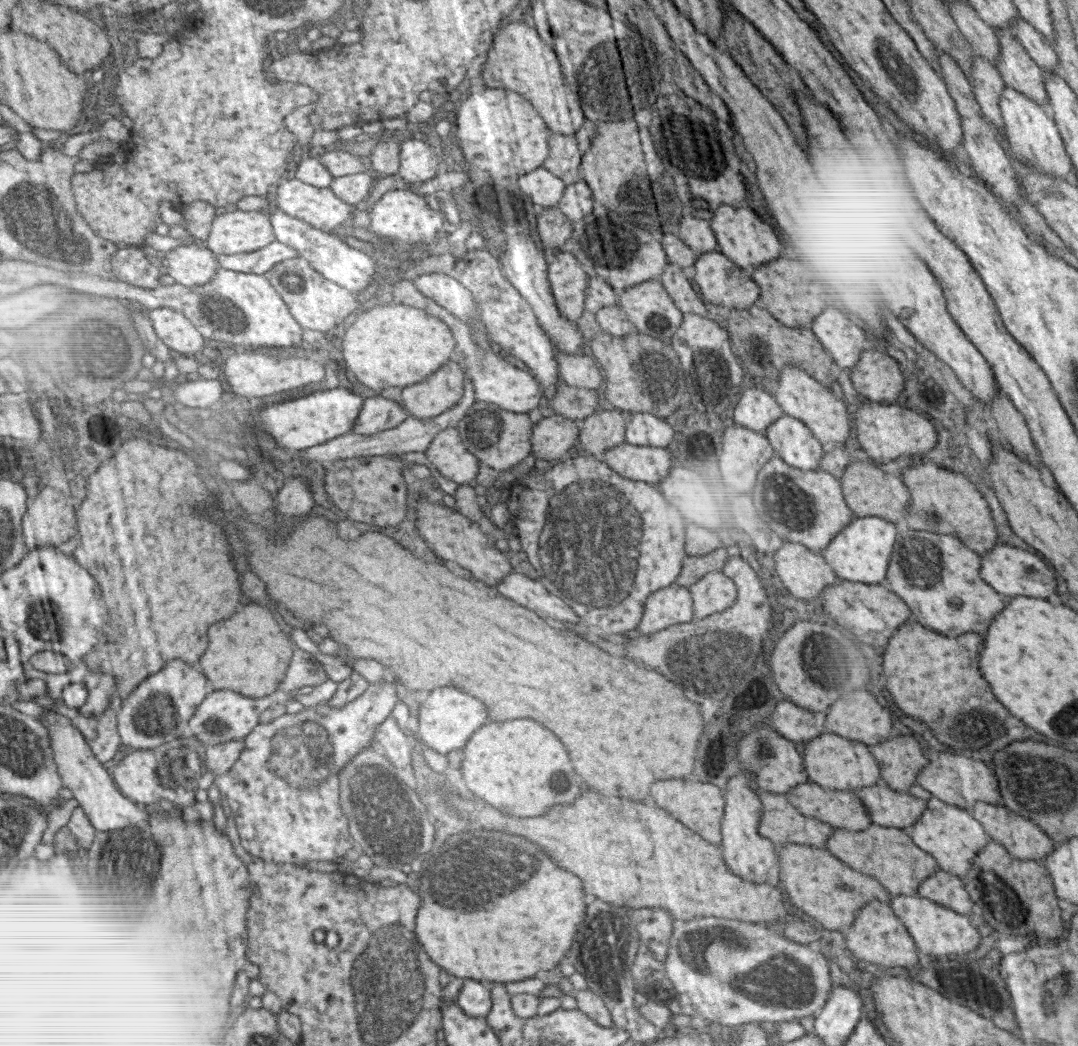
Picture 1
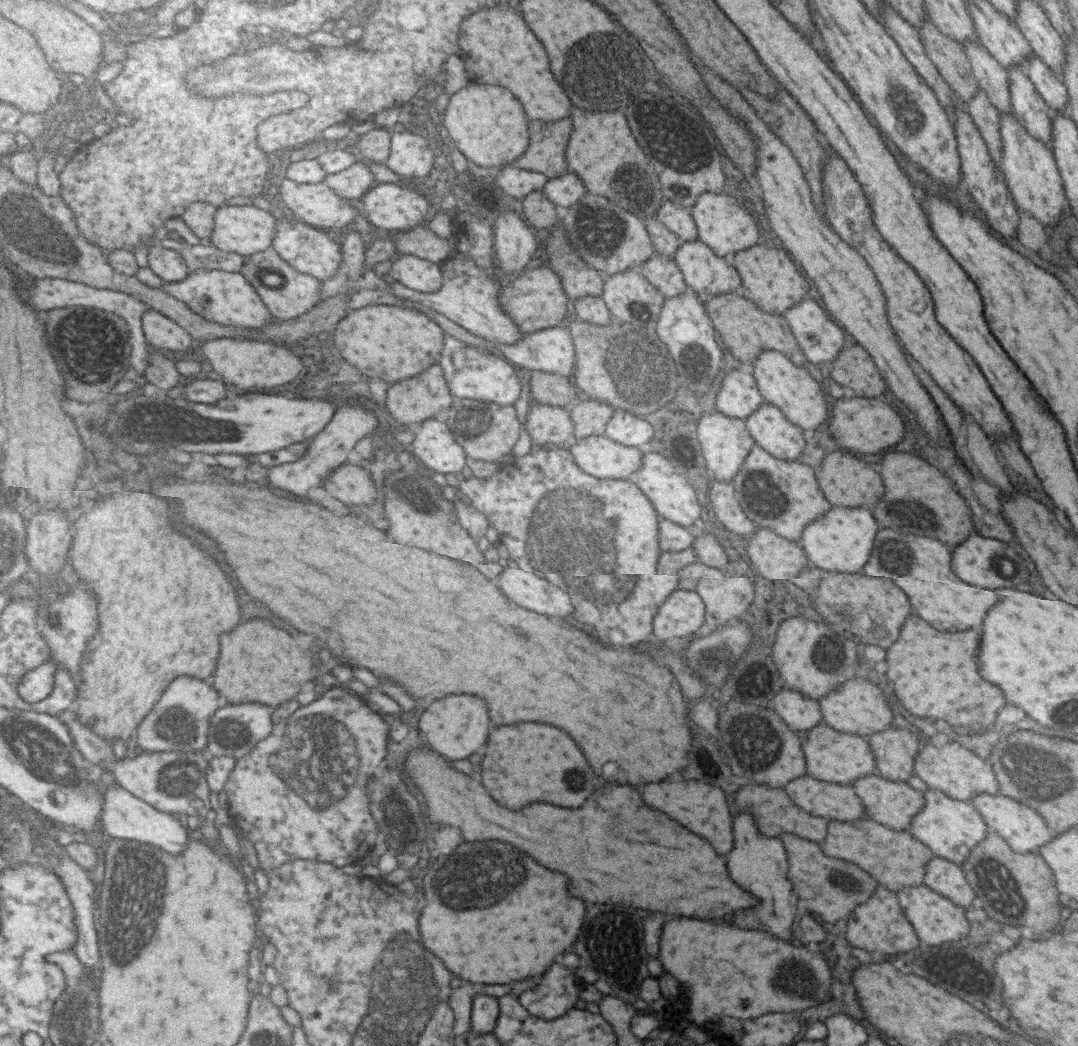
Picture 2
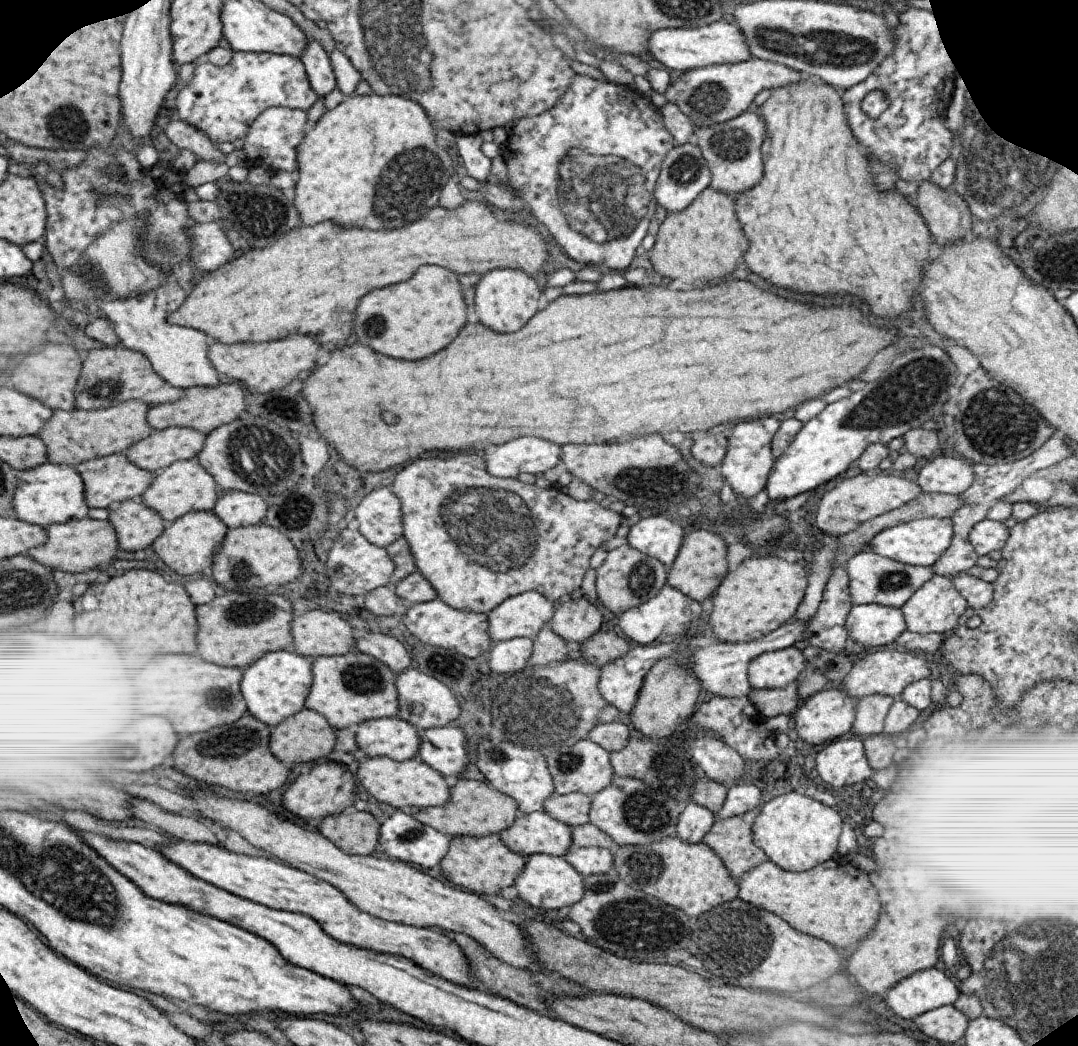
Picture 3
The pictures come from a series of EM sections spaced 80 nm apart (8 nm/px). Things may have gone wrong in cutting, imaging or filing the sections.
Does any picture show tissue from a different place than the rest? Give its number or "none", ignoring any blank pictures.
none

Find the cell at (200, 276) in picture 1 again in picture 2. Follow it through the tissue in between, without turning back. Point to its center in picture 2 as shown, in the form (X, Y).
(171, 266)

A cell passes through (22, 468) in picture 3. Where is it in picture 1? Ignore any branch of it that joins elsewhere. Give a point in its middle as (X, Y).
(941, 887)

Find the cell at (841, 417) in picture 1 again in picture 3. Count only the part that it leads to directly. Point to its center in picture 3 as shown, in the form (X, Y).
(409, 782)

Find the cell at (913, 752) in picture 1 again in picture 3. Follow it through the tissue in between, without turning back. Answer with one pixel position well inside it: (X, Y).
(137, 526)

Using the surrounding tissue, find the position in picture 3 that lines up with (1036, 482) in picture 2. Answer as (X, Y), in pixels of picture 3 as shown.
(139, 841)

